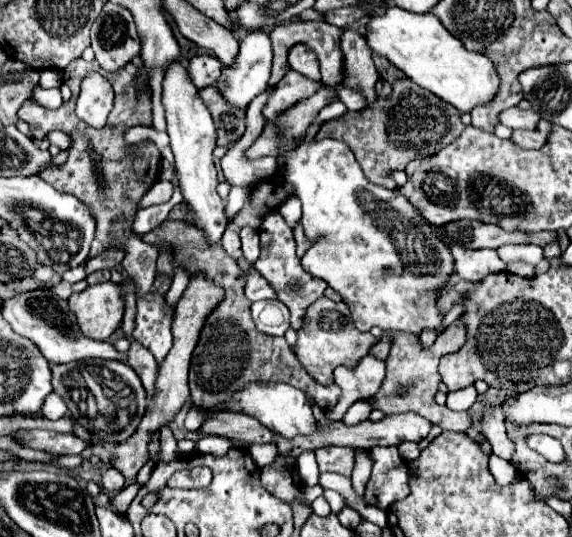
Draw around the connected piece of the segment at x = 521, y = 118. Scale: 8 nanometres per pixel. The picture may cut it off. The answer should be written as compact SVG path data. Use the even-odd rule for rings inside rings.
M508 108L500 114L500 122L510 128L520 130L534 130L540 122L540 116L534 110L520 110L520 108Z

